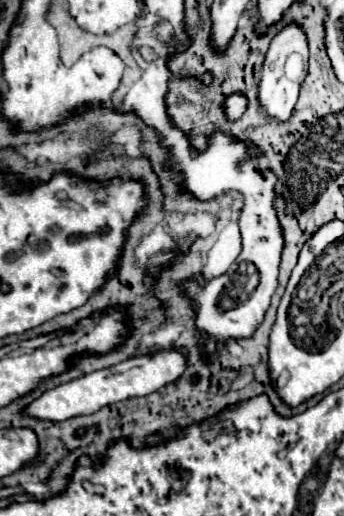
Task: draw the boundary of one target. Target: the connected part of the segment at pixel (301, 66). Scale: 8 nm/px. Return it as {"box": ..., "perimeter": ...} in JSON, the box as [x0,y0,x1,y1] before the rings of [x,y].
{"box":[258,23,308,121],"perimeter":[[[288,23],[282,27],[280,33],[274,35],[270,49],[266,53],[258,93],[262,109],[280,121],[286,121],[296,105],[298,89],[306,79],[306,73],[308,73],[308,37],[304,35],[304,27],[300,27],[298,23]]]}

